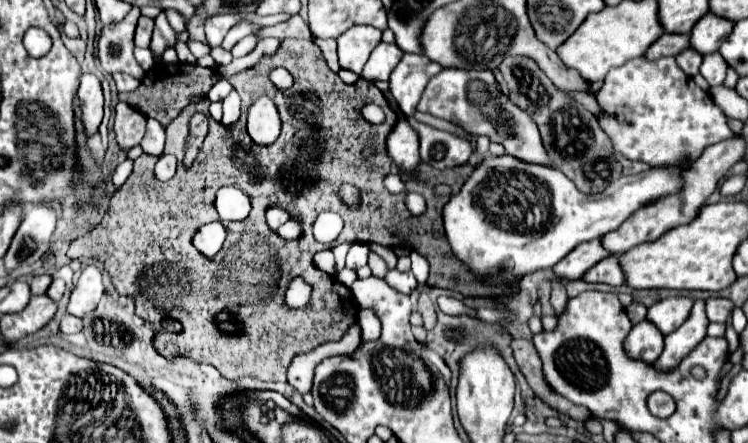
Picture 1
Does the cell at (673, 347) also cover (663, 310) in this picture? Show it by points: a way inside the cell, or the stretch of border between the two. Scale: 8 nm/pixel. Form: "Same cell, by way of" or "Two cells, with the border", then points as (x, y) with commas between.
Two cells, with the border (665, 336), (676, 331), (679, 326), (682, 326), (682, 323), (690, 316), (690, 311), (695, 302)

